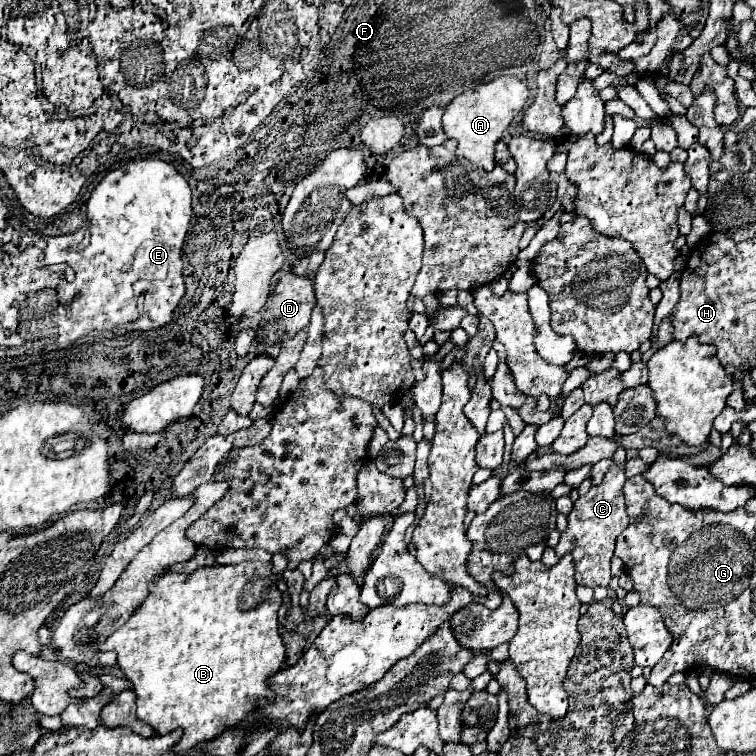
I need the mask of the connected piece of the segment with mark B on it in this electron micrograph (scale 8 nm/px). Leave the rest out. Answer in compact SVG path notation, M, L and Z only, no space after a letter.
M242 562L236 566L214 564L194 574L168 572L150 586L150 596L132 618L102 644L106 650L118 654L118 666L134 684L138 696L136 716L152 724L158 734L168 734L176 728L184 730L180 744L176 744L176 752L190 750L200 742L216 738L224 724L238 724L244 720L256 709L260 699L274 698L267 680L286 660L286 648L278 634L282 592L276 582L278 576L272 572L272 562Z

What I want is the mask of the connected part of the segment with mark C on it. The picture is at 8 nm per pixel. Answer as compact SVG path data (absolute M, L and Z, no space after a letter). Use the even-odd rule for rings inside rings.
M612 462L602 484L590 488L590 492L586 496L580 496L576 500L572 512L568 514L568 530L560 536L560 542L554 548L558 556L564 556L566 552L570 552L574 556L576 582L582 586L590 586L590 588L608 586L610 558L614 554L616 538L630 524L630 518L628 518L626 506L624 506L624 496L622 496L622 484L626 482L626 474L624 474L626 466L624 464L626 462L622 462L622 464Z

